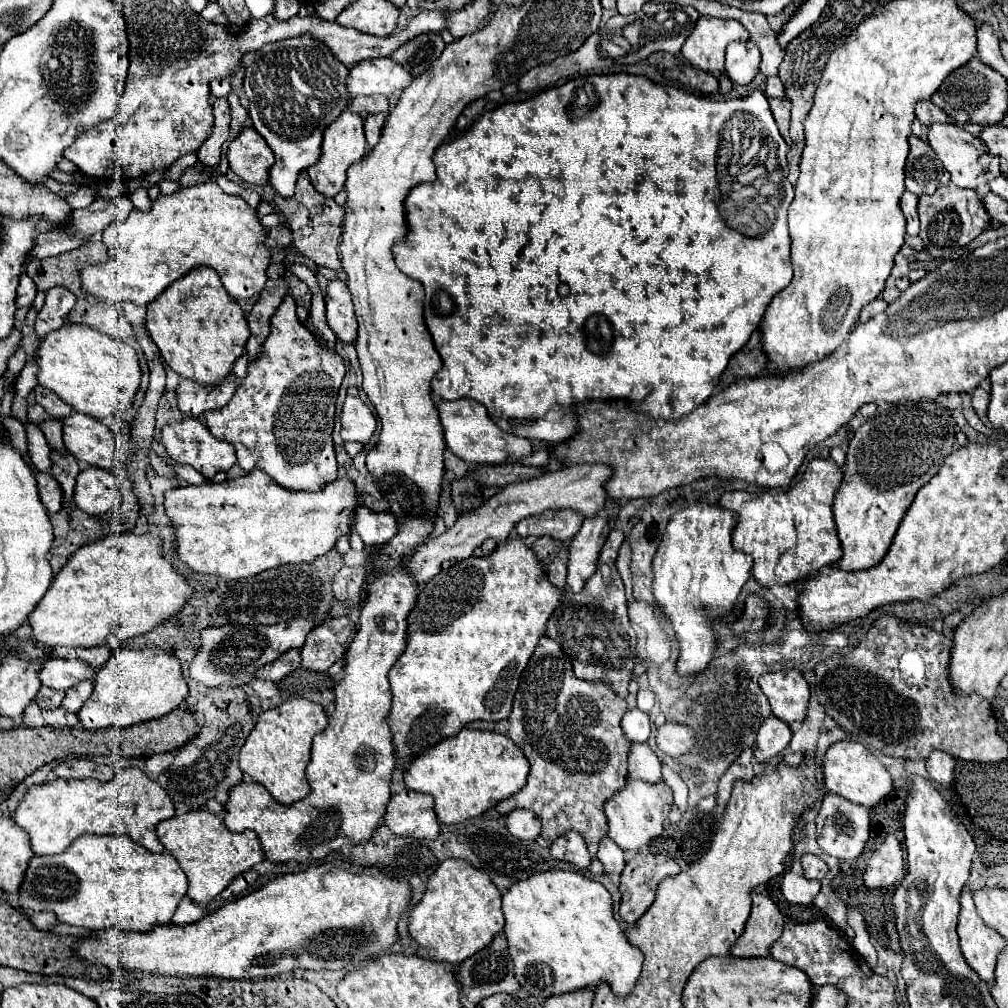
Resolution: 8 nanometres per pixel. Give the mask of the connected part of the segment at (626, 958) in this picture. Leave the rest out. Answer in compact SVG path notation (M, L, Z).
M543 871L533 873L525 881L517 881L503 895L503 913L505 927L503 933L507 937L507 949L515 965L515 979L519 985L539 999L547 999L551 995L575 991L581 987L595 987L601 981L607 981L617 995L627 995L641 975L643 955L637 947L633 947L617 921L613 919L611 895L609 891L597 883L587 879L577 871Z

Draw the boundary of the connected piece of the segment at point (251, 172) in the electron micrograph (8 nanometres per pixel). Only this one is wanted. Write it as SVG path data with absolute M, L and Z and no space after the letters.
M245 127L229 143L227 159L231 171L249 185L265 185L269 179L269 169L275 161L269 145L253 127Z

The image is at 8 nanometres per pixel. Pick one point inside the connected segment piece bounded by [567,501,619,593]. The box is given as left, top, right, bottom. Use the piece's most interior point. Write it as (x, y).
(585, 546)

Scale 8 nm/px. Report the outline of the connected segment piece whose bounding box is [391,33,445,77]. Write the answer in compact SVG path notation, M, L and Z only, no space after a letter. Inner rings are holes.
M423 33L423 37L413 37L403 49L397 49L391 59L417 77L443 53L443 49L445 41L439 33Z

